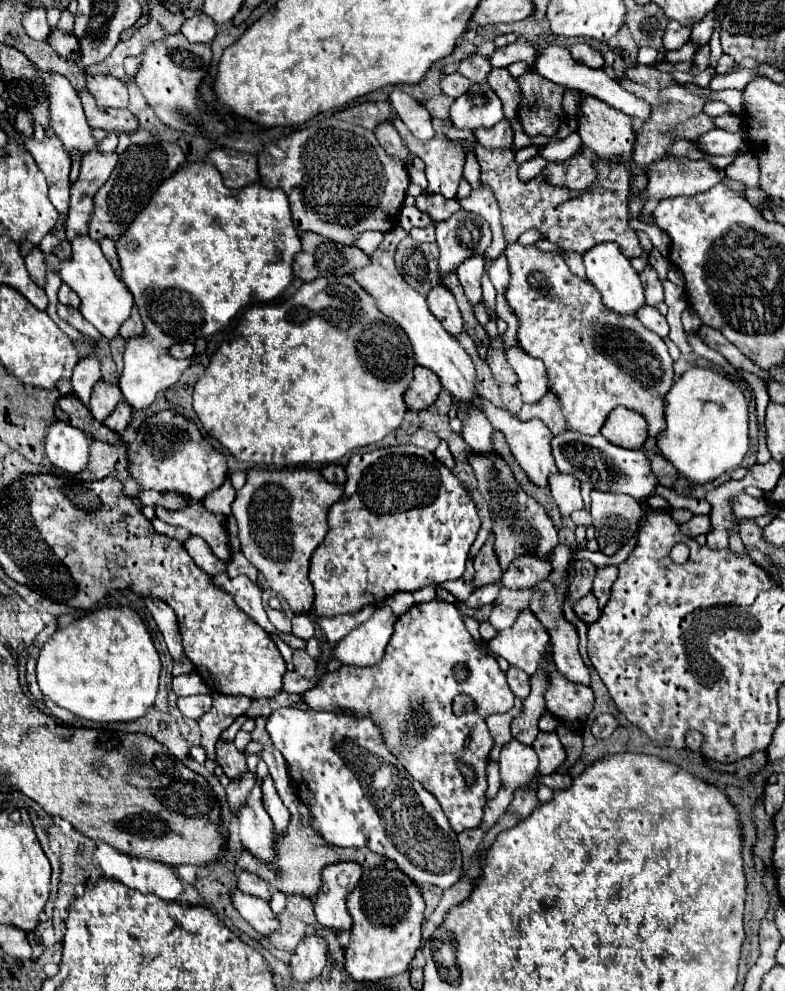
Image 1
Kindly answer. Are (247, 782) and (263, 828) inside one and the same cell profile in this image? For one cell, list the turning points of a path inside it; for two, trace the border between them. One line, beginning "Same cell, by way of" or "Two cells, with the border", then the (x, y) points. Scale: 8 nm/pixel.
Two cells, with the border (237, 813), (239, 812), (239, 809), (246, 803), (246, 798), (248, 798), (249, 793), (254, 789), (255, 785)

